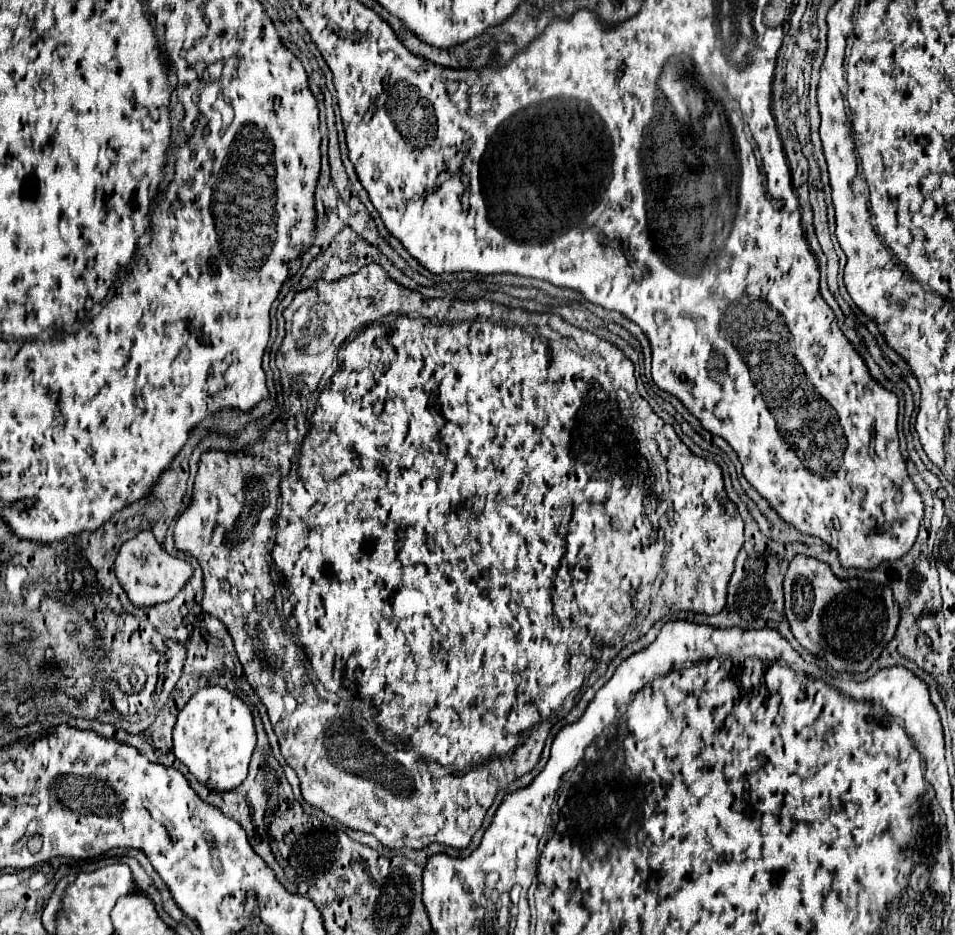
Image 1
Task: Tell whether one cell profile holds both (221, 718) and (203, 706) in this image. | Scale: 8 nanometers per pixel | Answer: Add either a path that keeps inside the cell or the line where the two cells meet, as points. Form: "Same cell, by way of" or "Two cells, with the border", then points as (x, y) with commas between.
Same cell, by way of (227, 707), (208, 696)

